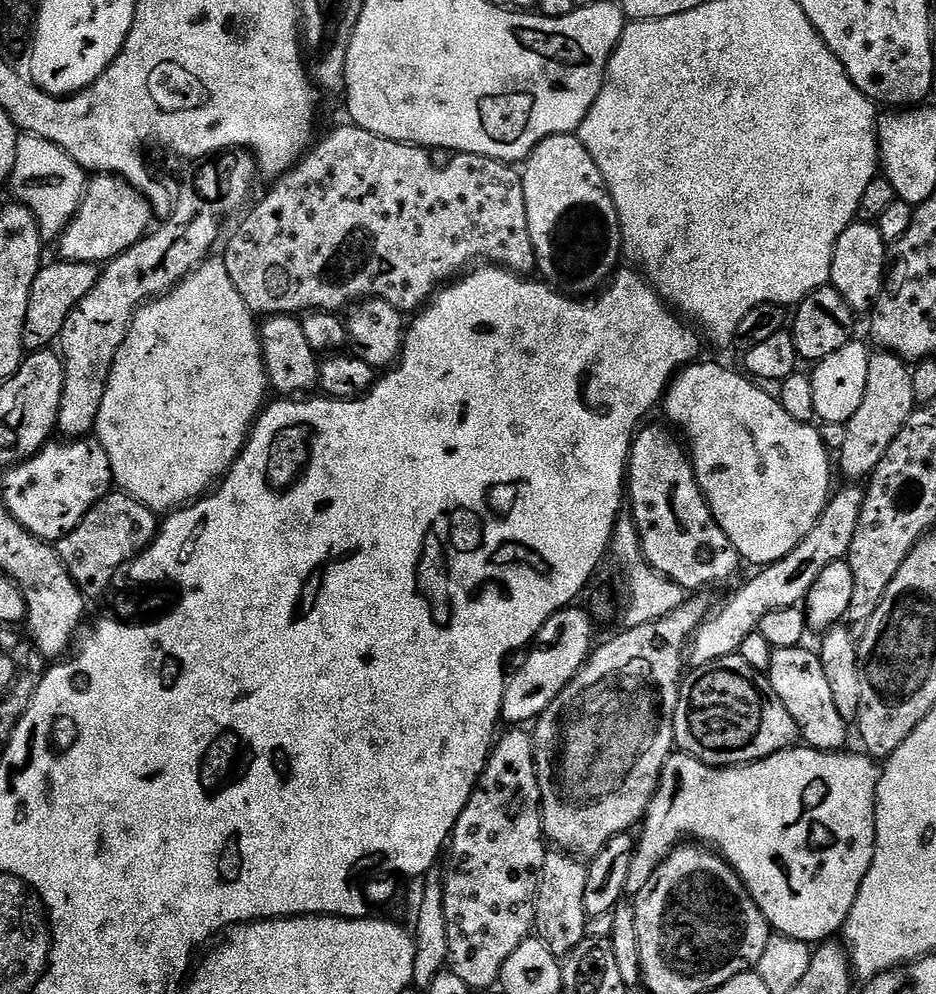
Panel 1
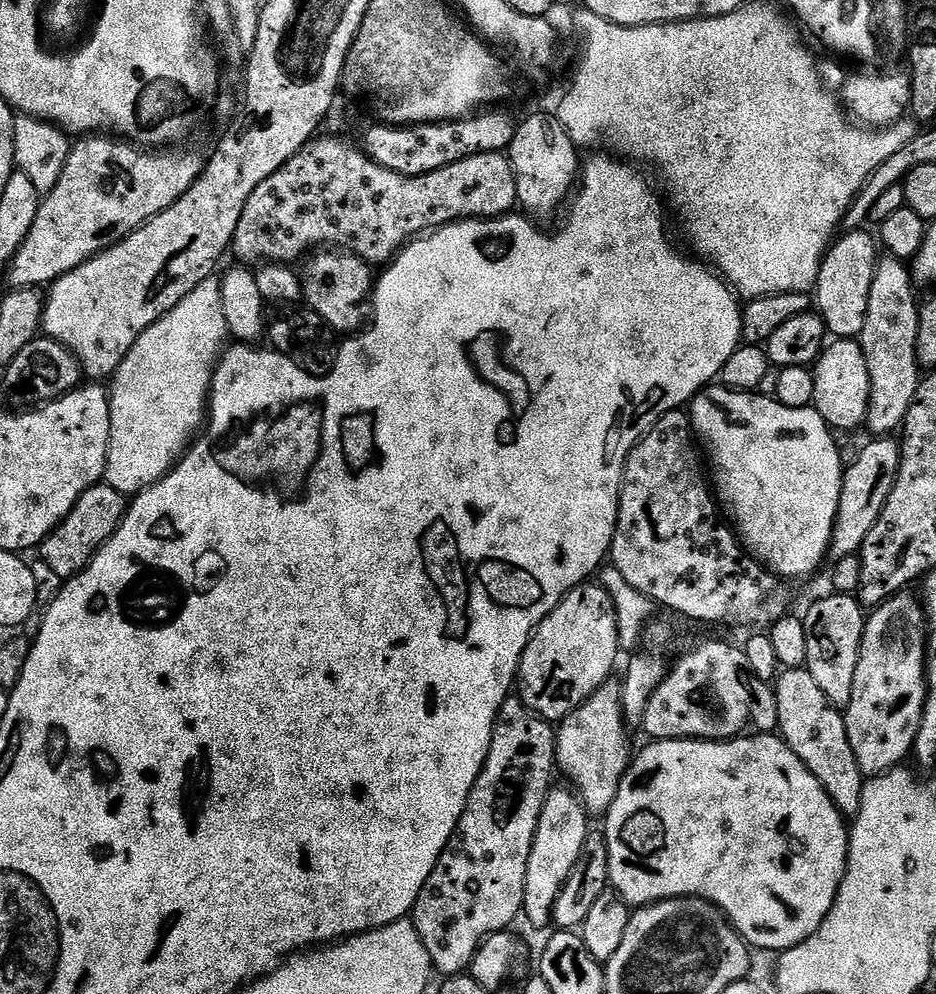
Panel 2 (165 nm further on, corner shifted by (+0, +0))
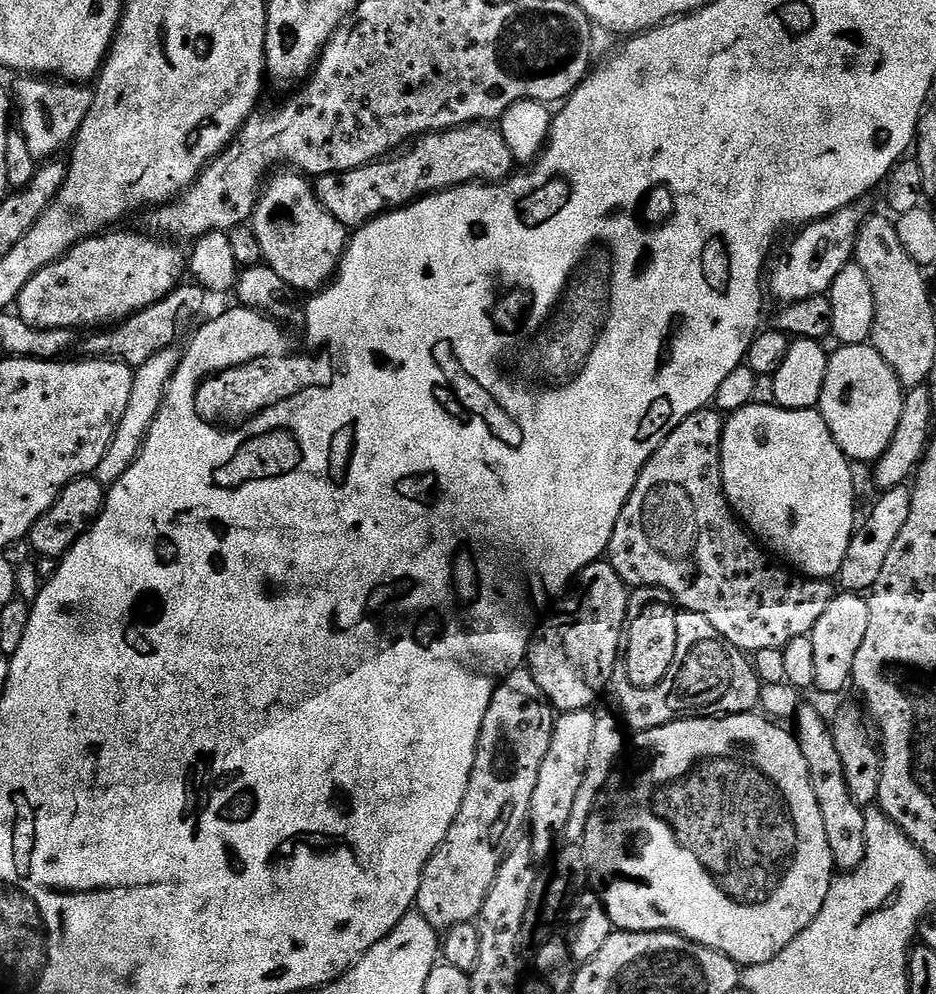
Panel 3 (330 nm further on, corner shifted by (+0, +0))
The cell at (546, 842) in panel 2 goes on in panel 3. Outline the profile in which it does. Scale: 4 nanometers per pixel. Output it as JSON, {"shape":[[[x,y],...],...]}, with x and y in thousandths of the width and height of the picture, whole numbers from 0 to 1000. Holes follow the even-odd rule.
{"shape":[[[626,712],[600,716],[593,721],[588,753],[583,755],[583,761],[579,763],[579,773],[575,775],[571,803],[566,807],[564,816],[566,837],[568,833],[566,838],[568,858],[572,859],[574,866],[584,866],[595,856],[594,841],[596,845],[596,842],[605,835],[605,827],[609,827],[613,799],[618,799],[622,791],[622,783],[626,777],[626,763],[630,763],[636,721],[637,716]]]}

